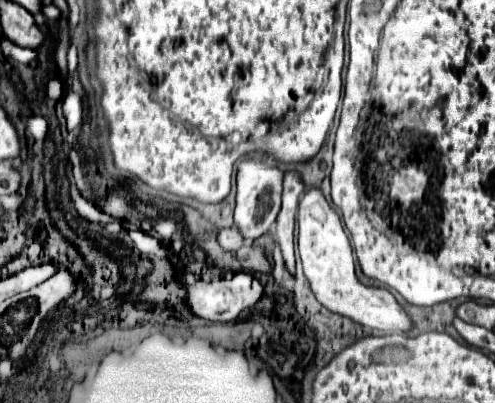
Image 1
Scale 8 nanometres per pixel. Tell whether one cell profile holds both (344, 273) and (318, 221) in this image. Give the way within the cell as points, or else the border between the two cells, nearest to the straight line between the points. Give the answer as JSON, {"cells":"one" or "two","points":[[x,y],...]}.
{"cells":"one","points":[[323,234]]}

